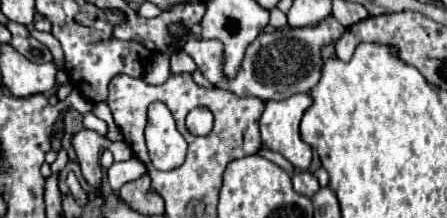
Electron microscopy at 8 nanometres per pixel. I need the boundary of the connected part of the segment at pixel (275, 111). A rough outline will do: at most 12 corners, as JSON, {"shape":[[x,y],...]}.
{"shape":[[306,93],[268,101],[260,117],[264,147],[282,153],[300,171],[312,147],[300,139]]}

